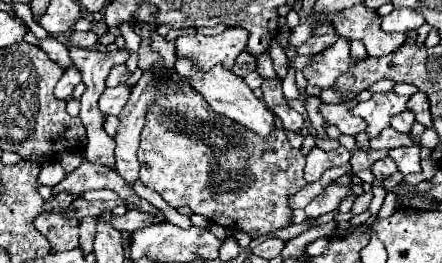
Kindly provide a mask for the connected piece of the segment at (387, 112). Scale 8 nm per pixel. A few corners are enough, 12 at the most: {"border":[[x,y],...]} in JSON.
{"border":[[393,91],[375,93],[351,113],[367,123],[373,139],[389,127],[393,115],[405,111],[409,97]]}

